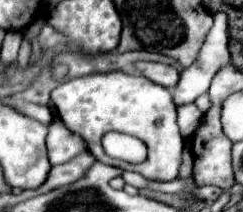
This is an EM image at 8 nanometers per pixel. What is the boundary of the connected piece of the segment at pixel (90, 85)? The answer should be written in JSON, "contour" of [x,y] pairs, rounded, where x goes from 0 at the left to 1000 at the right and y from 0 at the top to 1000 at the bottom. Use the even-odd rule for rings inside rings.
{"contour":[[[457,335],[284,373],[235,420],[218,420],[210,467],[226,486],[243,561],[267,580],[284,618],[342,646],[366,722],[399,759],[514,807],[564,807],[588,835],[654,854],[712,854],[737,835],[753,646],[728,599],[728,505],[712,486],[695,420],[597,373],[588,354],[523,354],[506,335]],[[440,618],[498,618],[572,646],[605,684],[605,750],[572,778],[531,778],[514,759],[440,741],[440,722],[416,693],[416,646]]]}

